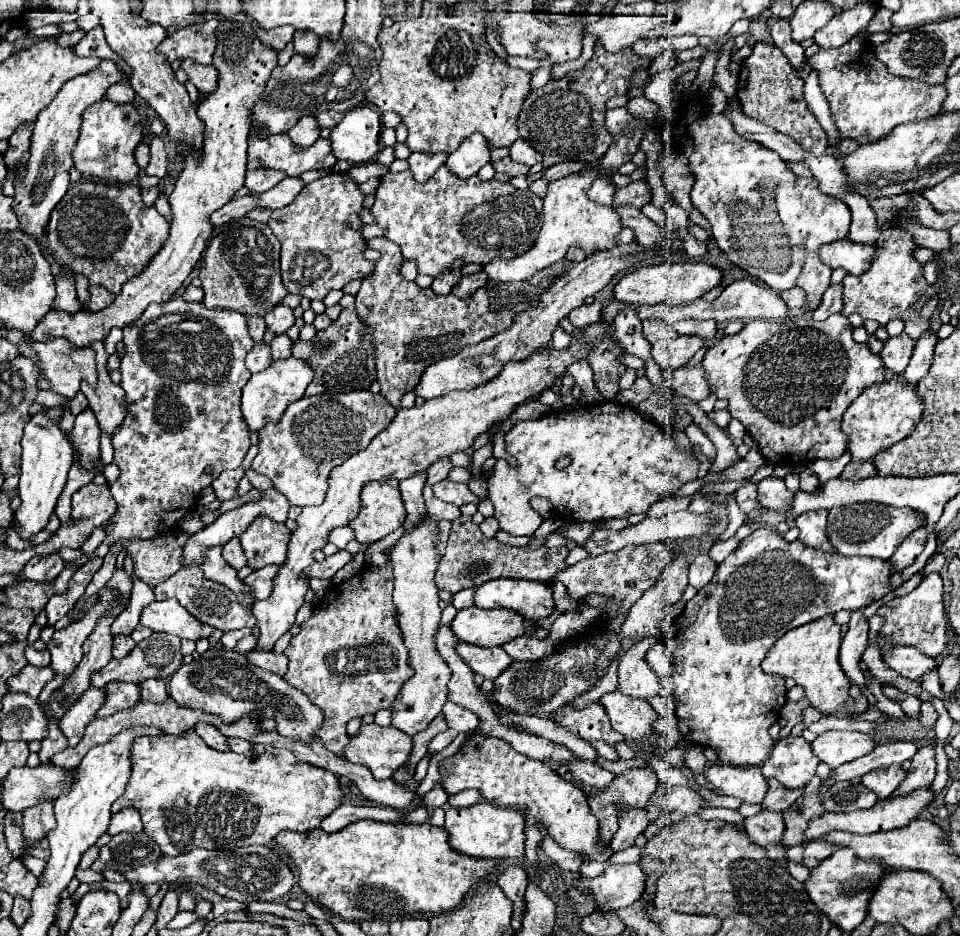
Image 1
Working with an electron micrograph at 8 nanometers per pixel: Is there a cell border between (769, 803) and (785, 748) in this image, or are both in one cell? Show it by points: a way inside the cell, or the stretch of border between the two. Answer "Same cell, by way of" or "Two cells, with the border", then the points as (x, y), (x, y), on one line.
Two cells, with the border (767, 778), (777, 779), (784, 787), (786, 787), (786, 789), (800, 790), (801, 788), (803, 788)

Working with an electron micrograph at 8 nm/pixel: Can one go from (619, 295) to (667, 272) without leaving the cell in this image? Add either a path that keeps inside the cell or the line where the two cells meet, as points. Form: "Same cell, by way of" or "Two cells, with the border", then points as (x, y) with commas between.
Same cell, by way of (625, 285)

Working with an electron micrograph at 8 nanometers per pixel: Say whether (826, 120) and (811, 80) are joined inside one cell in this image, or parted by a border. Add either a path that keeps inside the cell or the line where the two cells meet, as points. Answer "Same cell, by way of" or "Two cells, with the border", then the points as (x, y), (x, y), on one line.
Same cell, by way of (815, 100)

